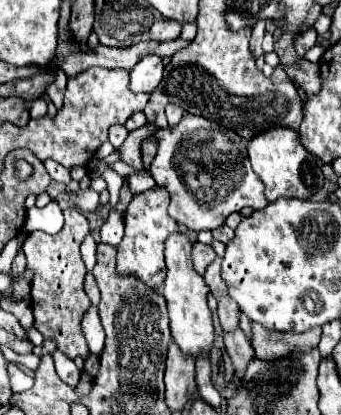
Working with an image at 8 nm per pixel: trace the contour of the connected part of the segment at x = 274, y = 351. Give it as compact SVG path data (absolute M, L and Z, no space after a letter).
M251 321L251 347L255 349L255 355L259 359L285 357L299 347L301 351L307 351L311 347L317 347L319 337L321 337L321 327L299 335L299 333L269 331L263 325L257 325L255 321Z

